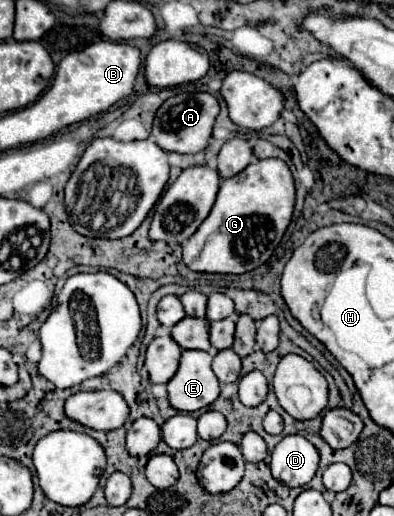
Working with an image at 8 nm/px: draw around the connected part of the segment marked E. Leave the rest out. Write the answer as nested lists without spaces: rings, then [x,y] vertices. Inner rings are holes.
[[[182,351],[180,367],[166,385],[170,405],[176,411],[192,413],[218,399],[220,385],[212,371],[212,359],[212,351]]]

